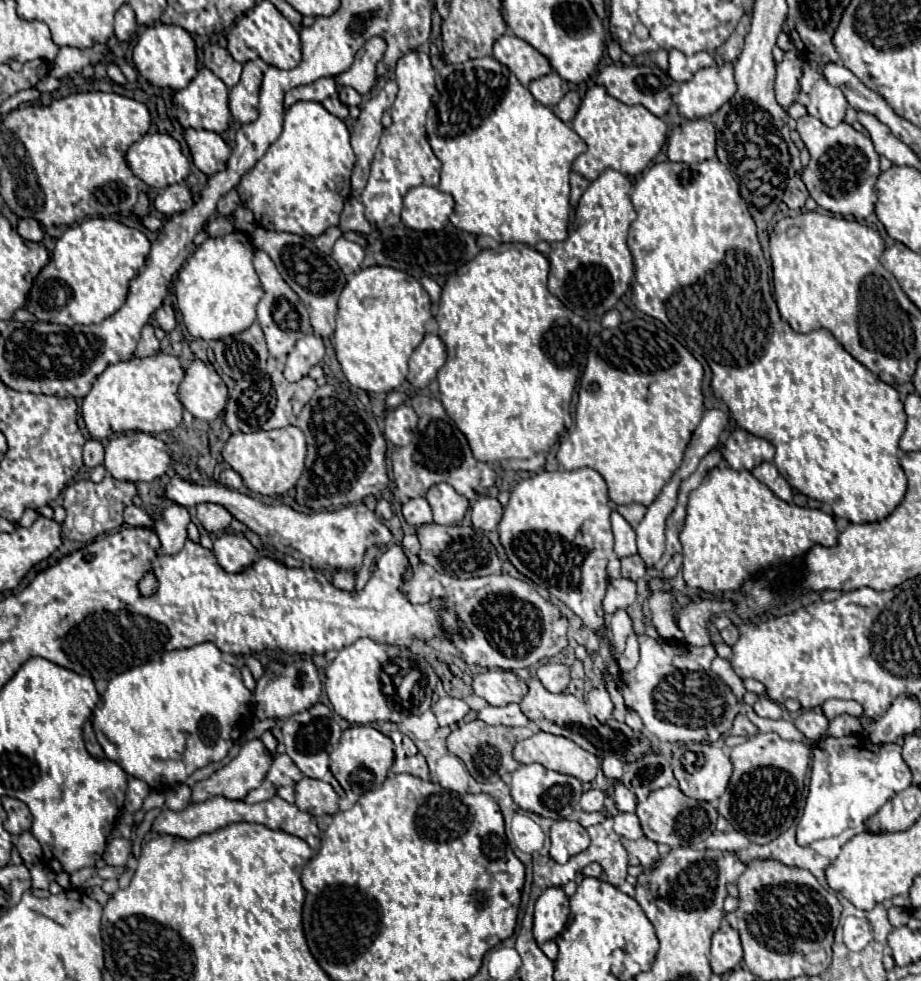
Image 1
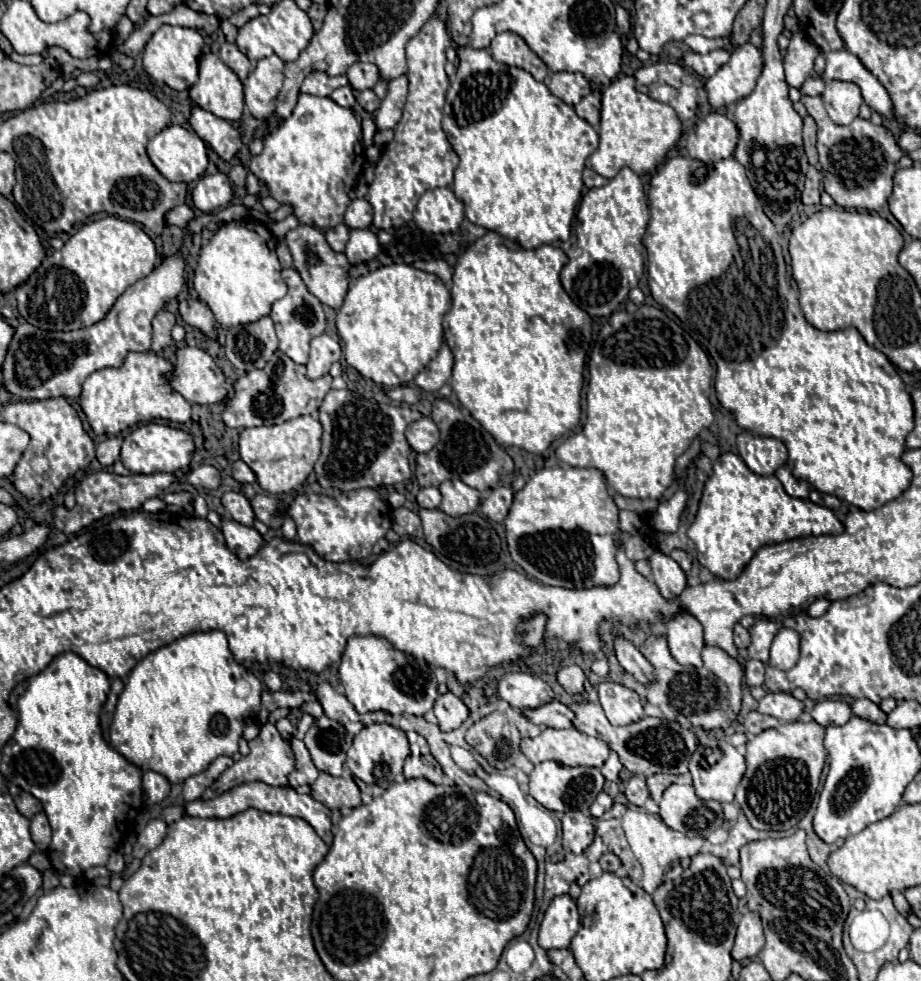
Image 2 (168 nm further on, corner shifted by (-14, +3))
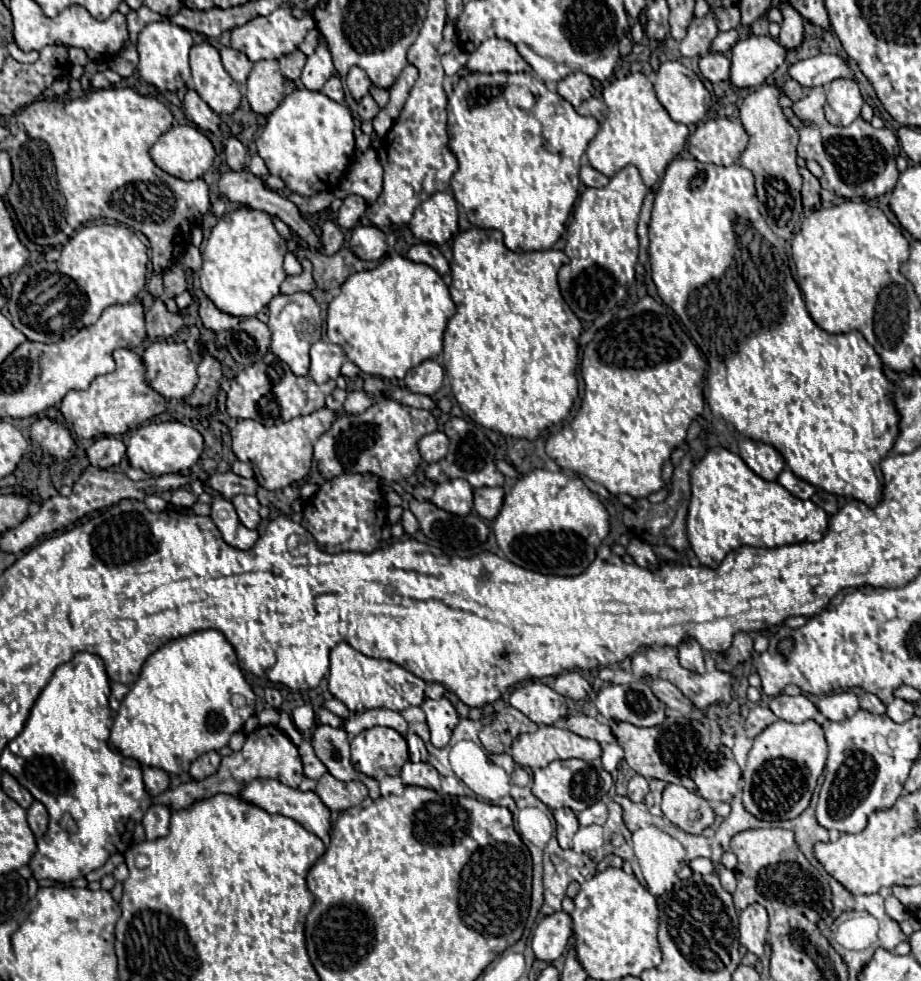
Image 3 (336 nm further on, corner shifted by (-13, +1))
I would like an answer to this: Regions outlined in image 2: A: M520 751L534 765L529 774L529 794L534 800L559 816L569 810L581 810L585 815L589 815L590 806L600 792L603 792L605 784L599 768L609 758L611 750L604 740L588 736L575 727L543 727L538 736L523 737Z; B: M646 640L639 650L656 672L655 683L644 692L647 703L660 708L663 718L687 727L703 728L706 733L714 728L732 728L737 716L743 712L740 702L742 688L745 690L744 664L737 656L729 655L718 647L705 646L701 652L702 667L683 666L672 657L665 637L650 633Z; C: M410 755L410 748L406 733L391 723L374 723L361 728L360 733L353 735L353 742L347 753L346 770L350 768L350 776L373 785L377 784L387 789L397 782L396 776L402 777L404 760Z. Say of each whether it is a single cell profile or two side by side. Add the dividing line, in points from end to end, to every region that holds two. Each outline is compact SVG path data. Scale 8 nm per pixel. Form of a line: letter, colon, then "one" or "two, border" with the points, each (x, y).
A: two, border (534, 765), (541, 761), (552, 760), (563, 765), (586, 765), (598, 768)
B: one
C: one

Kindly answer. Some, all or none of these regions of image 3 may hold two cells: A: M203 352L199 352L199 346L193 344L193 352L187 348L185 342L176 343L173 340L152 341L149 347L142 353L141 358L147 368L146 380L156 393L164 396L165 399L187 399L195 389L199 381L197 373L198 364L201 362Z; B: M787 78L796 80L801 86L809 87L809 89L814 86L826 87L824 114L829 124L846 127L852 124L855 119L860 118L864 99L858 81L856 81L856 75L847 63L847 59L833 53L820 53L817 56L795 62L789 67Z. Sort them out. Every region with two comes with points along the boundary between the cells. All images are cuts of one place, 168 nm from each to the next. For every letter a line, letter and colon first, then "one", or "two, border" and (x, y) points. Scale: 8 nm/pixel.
A: one
B: two, border (855, 80), (841, 77), (833, 80), (826, 87)

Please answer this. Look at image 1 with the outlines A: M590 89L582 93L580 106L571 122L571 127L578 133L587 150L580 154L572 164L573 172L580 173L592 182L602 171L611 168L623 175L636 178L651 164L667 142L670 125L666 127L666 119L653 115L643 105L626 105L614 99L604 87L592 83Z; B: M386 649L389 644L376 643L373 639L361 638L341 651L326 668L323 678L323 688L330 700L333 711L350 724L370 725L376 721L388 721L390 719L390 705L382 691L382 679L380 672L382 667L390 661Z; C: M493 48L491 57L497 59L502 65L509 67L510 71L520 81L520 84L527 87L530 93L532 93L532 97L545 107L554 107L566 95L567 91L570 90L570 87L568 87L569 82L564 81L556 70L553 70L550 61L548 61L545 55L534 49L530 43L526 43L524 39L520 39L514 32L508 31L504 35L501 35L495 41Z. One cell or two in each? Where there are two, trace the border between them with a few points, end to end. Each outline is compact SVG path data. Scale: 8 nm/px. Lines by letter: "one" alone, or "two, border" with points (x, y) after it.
A: one
B: one
C: two, border (552, 69), (550, 72), (534, 78), (527, 86)

